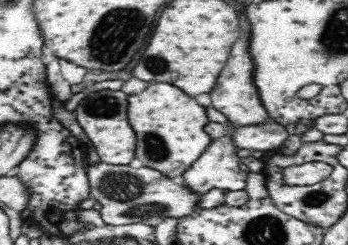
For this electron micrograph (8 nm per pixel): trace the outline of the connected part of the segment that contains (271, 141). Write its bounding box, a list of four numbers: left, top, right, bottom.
[231,119,288,152]

